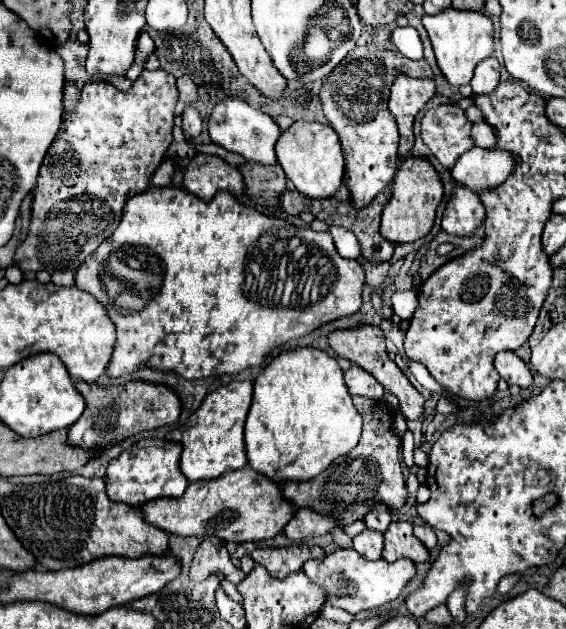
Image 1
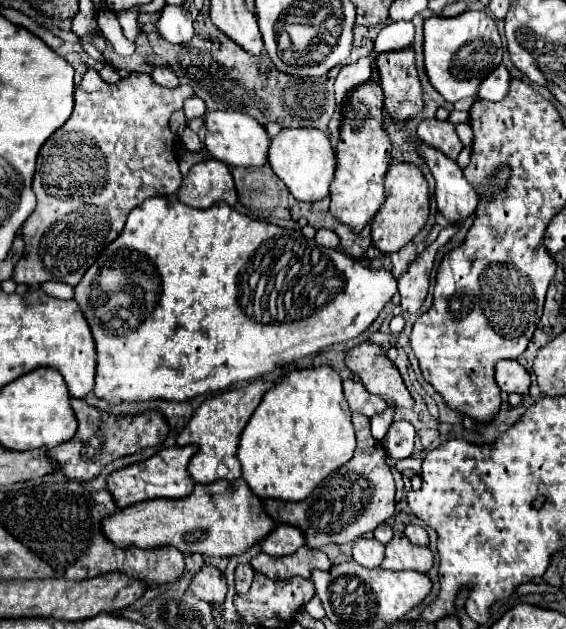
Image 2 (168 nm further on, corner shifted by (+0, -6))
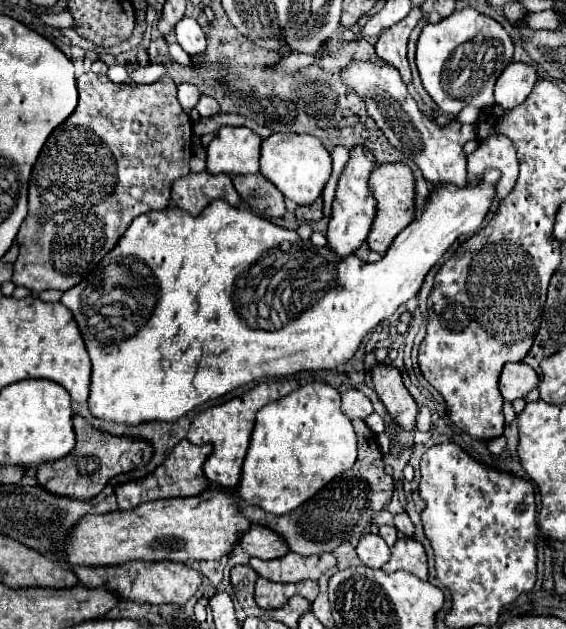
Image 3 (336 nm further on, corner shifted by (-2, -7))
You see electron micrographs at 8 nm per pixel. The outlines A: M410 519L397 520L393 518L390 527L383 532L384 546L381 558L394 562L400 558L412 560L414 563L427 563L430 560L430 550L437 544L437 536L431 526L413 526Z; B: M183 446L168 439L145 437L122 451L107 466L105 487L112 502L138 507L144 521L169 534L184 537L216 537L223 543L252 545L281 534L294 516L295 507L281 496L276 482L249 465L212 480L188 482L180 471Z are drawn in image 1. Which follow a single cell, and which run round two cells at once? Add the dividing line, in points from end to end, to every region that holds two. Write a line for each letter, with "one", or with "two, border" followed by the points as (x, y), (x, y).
A: two, border (413, 526), (412, 533), (429, 550)
B: two, border (189, 482), (185, 490), (178, 497), (155, 497), (138, 507)

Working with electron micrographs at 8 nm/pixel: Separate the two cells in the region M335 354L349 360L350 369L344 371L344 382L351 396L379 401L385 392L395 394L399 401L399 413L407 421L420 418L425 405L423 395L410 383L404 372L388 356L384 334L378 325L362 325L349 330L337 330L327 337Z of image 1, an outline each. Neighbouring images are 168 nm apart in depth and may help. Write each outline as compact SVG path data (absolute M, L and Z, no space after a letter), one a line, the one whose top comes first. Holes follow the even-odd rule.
M362 325L349 330L337 330L327 337L328 343L335 354L340 358L349 360L351 365L358 365L369 372L382 384L385 392L395 394L399 401L399 413L407 421L420 418L425 405L423 395L410 383L404 372L398 368L394 360L388 356L384 334L378 325Z
M350 365L350 369L344 371L344 382L352 397L363 396L364 399L379 401L385 393L382 384L358 365Z

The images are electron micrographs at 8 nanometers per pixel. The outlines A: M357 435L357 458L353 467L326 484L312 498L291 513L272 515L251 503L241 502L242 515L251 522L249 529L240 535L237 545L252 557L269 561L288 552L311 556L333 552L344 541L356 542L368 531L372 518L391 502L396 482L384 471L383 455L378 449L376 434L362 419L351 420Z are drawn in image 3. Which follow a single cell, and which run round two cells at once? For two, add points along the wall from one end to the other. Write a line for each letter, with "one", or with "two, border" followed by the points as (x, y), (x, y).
A: two, border (251, 523), (269, 527), (285, 542), (289, 551)

